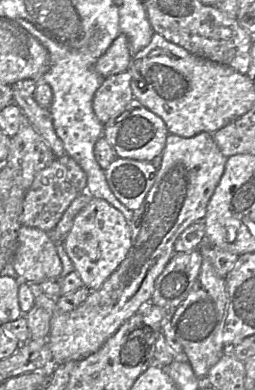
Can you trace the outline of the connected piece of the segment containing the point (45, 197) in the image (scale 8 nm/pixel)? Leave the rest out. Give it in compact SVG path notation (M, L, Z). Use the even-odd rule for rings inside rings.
M67 154L55 158L35 175L32 185L26 190L20 216L21 225L51 233L71 203L86 191L86 186L86 173L73 158Z

